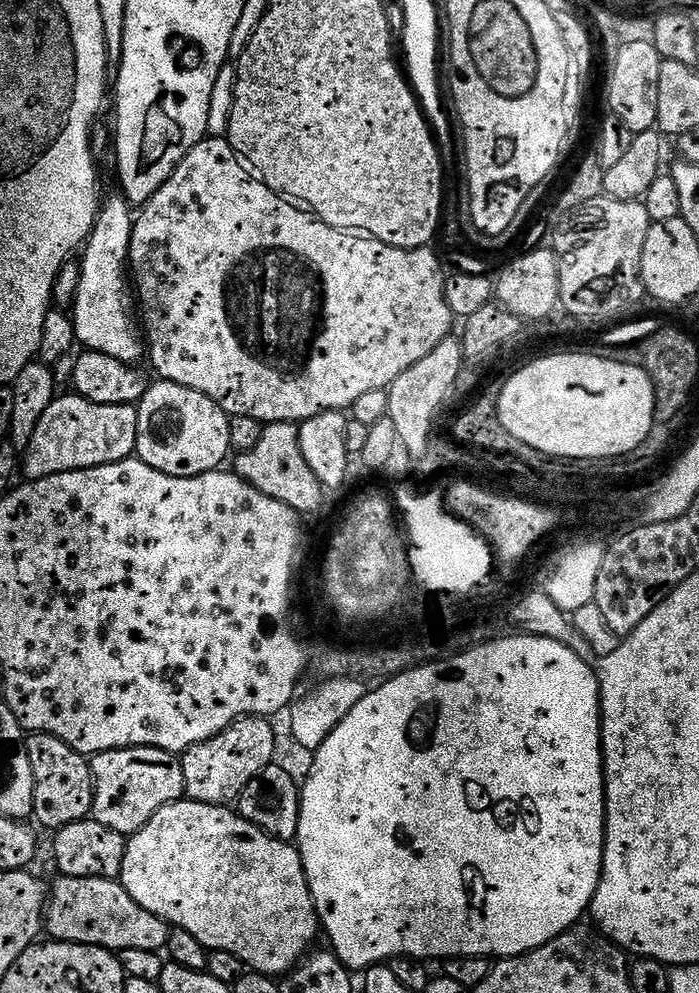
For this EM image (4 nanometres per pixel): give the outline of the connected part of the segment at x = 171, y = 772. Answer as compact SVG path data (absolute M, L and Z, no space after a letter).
M116 748L113 752L97 752L91 757L94 795L92 797L92 812L102 826L110 826L125 837L131 837L137 832L162 806L172 804L176 800L185 799L184 765L173 753L164 752L161 748Z

